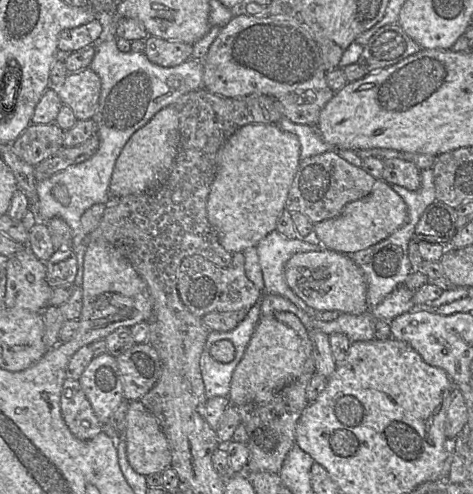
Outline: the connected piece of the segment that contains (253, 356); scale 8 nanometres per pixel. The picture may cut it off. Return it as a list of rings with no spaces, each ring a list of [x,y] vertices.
[[[261,316],[241,361],[236,366],[230,385],[231,405],[270,401],[283,387],[303,372],[306,354],[298,334],[274,316]]]

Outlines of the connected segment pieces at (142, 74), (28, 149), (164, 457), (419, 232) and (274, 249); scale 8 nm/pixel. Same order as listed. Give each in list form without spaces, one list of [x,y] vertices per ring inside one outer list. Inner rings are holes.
[[[113,19],[104,21],[104,30],[95,48],[95,55],[89,68],[101,80],[98,108],[92,117],[98,128],[99,148],[87,161],[69,166],[36,184],[38,222],[47,223],[54,217],[62,218],[71,228],[73,237],[84,235],[81,228],[83,213],[95,204],[107,205],[112,198],[110,181],[114,167],[130,137],[146,125],[156,113],[175,104],[183,95],[204,89],[202,60],[189,59],[175,67],[162,67],[150,62],[145,54],[123,53],[117,48]],[[57,185],[65,186],[69,192],[70,203],[67,206],[60,204],[52,195],[52,189]]]
[[[55,123],[30,124],[11,144],[13,152],[24,162],[35,166],[63,147],[64,131]]]
[[[130,401],[123,438],[131,467],[148,476],[163,473],[171,466],[172,454],[168,440],[157,418],[141,401]]]
[[[436,200],[421,215],[414,238],[448,246],[456,232],[455,208]]]
[[[313,229],[303,238],[286,238],[277,230],[272,231],[257,244],[259,264],[261,266],[264,294],[276,294],[285,297],[299,307],[311,318],[318,318],[316,310],[307,306],[289,288],[284,277],[284,269],[287,261],[296,253],[320,251],[326,249],[321,245],[318,236]]]

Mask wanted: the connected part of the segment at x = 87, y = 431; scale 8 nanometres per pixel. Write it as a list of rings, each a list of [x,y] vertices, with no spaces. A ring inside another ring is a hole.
[[[65,379],[60,396],[63,419],[80,440],[90,440],[104,429],[97,418],[78,380]]]

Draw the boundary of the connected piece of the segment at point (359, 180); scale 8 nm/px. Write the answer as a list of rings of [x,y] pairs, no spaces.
[[[331,150],[306,158],[300,162],[289,189],[285,208],[289,212],[300,212],[313,224],[338,216],[343,208],[356,200],[366,197],[378,179],[361,167],[354,166]]]

